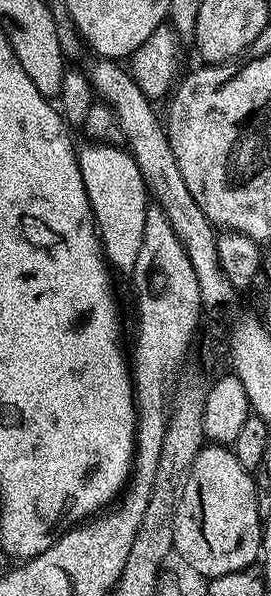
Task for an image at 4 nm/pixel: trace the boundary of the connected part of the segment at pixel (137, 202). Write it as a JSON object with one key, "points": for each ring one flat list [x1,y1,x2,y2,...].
{"points":[[90,141,87,144,87,147,77,148,78,164,94,222,98,225,98,236,102,238,102,251,115,272,133,272,136,256,140,254,140,241,144,241,144,217,148,206,146,182,129,150,109,143]]}

